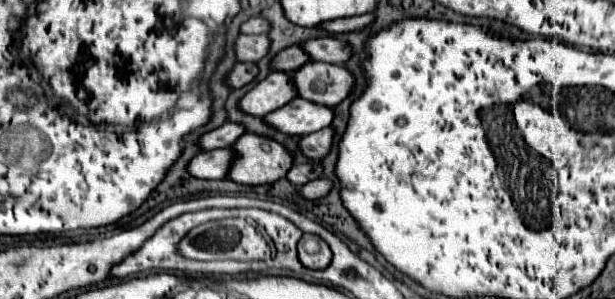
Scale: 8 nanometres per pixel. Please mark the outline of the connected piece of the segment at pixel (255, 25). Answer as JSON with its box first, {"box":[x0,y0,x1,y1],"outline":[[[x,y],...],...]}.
{"box":[241,18,269,34],"outline":[[[249,18],[241,24],[241,34],[267,34],[269,24],[261,18]]]}

